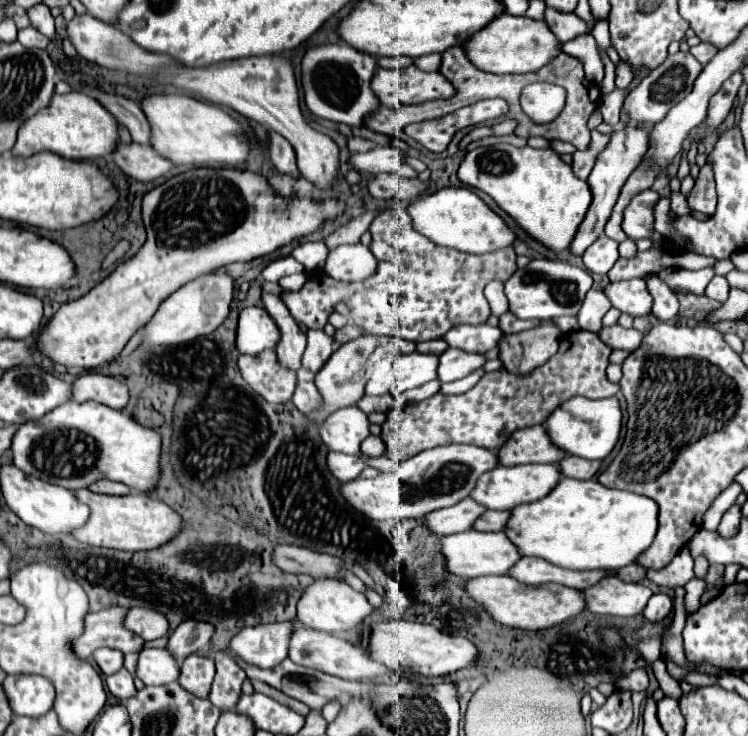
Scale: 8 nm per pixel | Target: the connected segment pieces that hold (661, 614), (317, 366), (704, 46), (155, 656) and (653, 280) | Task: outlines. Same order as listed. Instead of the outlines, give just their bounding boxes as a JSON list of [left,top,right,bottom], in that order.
[[644,593,672,623],[302,331,332,373],[689,43,716,65],[136,647,180,685],[646,277,678,321]]

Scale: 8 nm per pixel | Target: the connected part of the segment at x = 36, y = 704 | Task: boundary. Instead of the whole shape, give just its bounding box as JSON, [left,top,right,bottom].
[2,675,54,719]

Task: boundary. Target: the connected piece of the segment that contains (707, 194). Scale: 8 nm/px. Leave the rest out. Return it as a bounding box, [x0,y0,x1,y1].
[686,163,716,201]

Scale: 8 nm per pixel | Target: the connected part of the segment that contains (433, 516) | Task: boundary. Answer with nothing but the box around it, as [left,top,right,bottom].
[424,497,484,535]

